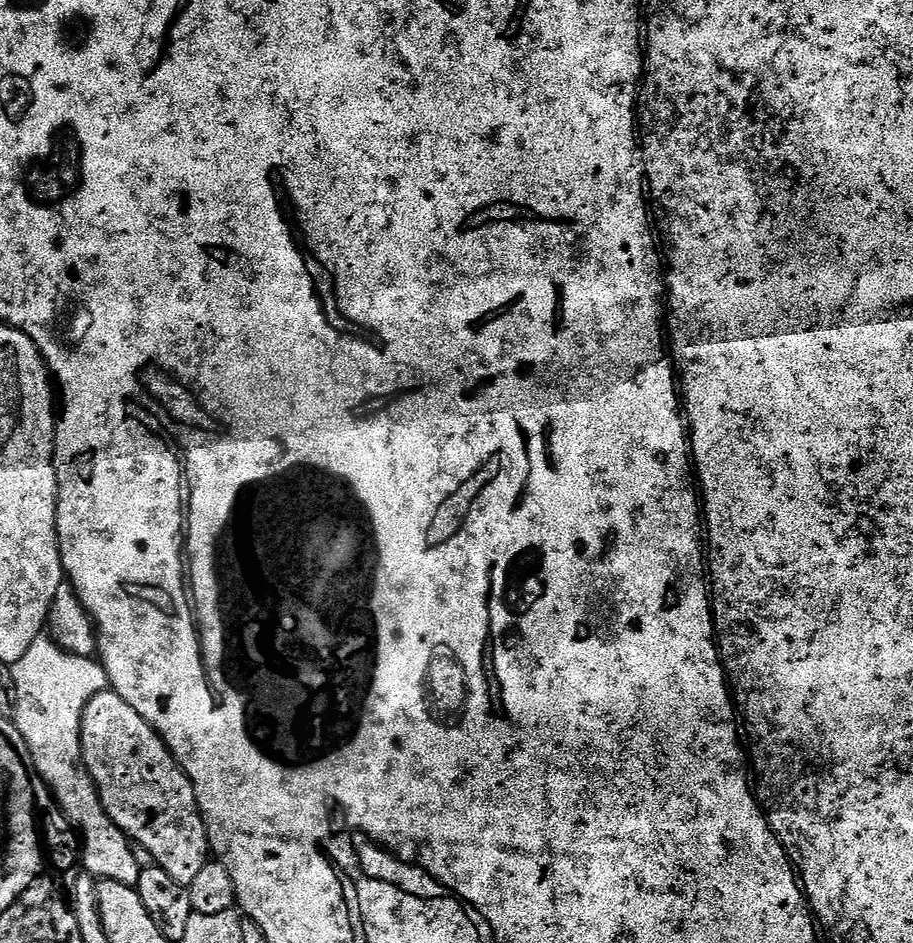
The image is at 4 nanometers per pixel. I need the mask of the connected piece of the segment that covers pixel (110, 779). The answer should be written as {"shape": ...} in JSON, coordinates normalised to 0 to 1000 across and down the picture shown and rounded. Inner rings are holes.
{"shape":[[[125,733],[103,736],[94,744],[90,757],[88,790],[92,796],[92,812],[108,839],[110,849],[117,865],[146,894],[163,901],[170,917],[182,923],[182,927],[185,927],[191,935],[202,941],[212,935],[214,928],[230,910],[228,882],[218,862],[211,831],[188,803],[188,796],[160,766],[160,761],[156,761],[156,757],[151,757],[151,753],[142,749],[142,744],[135,742]]]}

